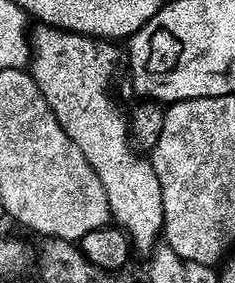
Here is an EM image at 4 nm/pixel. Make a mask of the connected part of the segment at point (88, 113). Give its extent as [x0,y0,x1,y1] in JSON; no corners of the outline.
[29,24,165,254]

